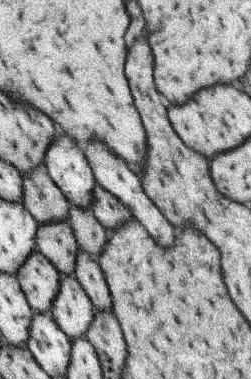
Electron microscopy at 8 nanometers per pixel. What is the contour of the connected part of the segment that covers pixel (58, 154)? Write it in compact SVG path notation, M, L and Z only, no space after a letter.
M57 132L43 164L49 178L63 191L69 204L91 209L96 180L79 144Z

